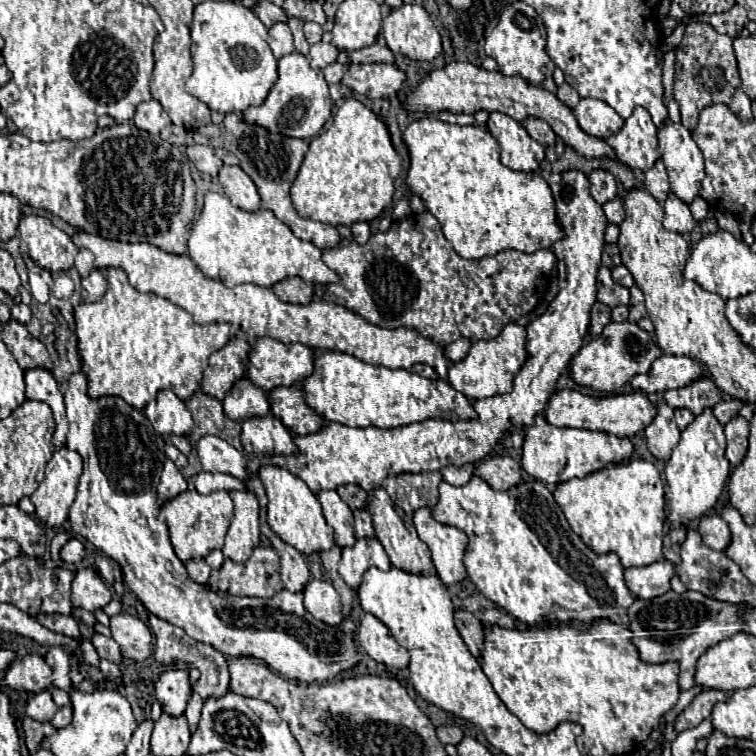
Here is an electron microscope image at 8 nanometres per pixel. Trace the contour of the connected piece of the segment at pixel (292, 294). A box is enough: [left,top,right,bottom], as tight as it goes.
[272,276,314,304]

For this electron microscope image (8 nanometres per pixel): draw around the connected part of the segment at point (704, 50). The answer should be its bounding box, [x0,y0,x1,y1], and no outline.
[674,22,740,130]

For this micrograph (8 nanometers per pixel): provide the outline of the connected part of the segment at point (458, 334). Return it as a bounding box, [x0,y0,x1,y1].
[316,212,556,346]

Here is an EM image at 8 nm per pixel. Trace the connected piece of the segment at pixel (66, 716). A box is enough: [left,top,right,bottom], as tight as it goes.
[52,704,72,728]

